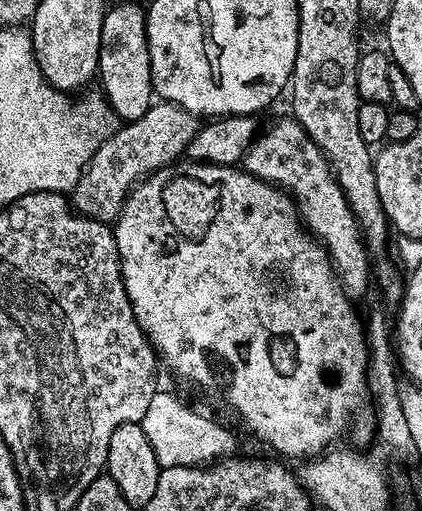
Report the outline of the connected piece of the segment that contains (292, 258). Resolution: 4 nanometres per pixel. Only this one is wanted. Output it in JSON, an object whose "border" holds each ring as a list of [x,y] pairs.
{"border":[[[176,162],[145,176],[129,192],[120,216],[114,222],[114,231],[122,278],[130,306],[134,310],[134,318],[138,318],[138,326],[142,326],[163,367],[165,364],[166,367],[173,368],[188,384],[197,384],[200,388],[224,388],[224,396],[228,399],[229,406],[240,415],[245,430],[284,456],[315,458],[321,455],[339,441],[336,439],[347,430],[348,423],[352,423],[352,436],[358,443],[366,443],[371,436],[373,439],[373,421],[371,424],[364,413],[364,399],[369,399],[370,393],[366,375],[369,350],[362,316],[348,305],[350,300],[332,266],[332,257],[327,248],[304,227],[292,197],[283,188],[251,176],[240,166]]]}

